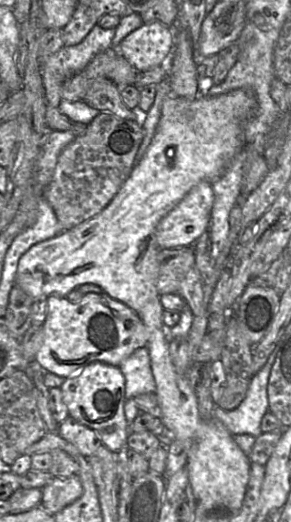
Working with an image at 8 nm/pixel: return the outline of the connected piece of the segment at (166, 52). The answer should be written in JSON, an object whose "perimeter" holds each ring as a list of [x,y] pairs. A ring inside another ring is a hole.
{"perimeter":[[[159,21],[143,23],[120,43],[117,51],[138,72],[167,63],[175,48],[175,35]]]}

